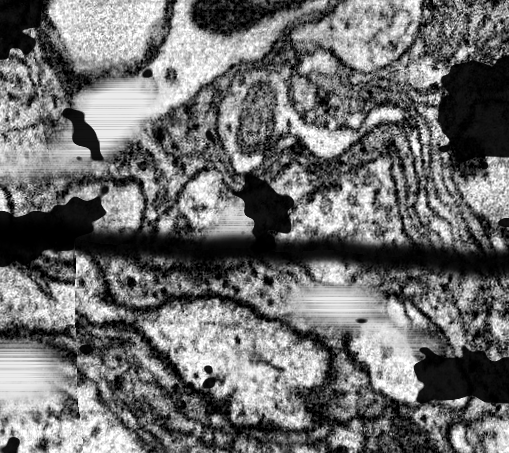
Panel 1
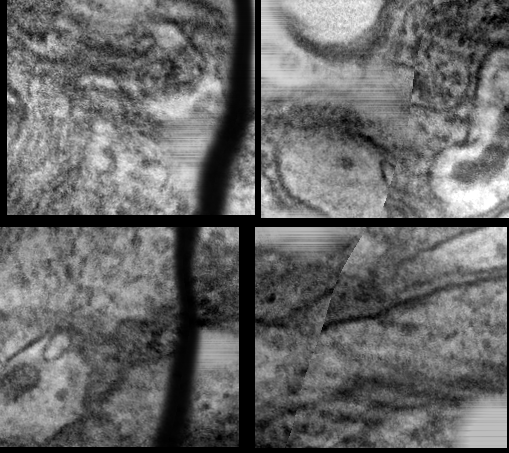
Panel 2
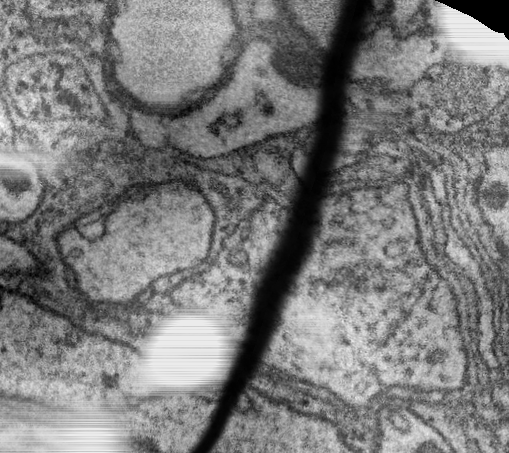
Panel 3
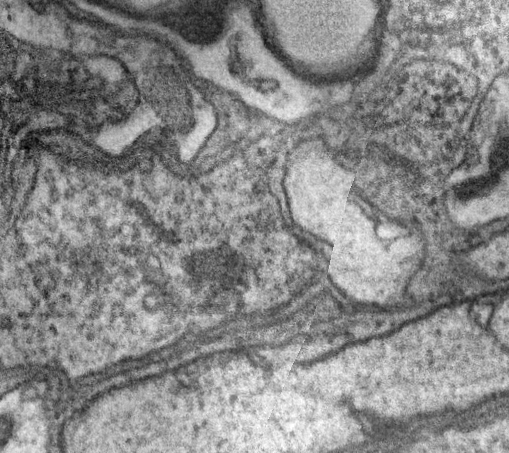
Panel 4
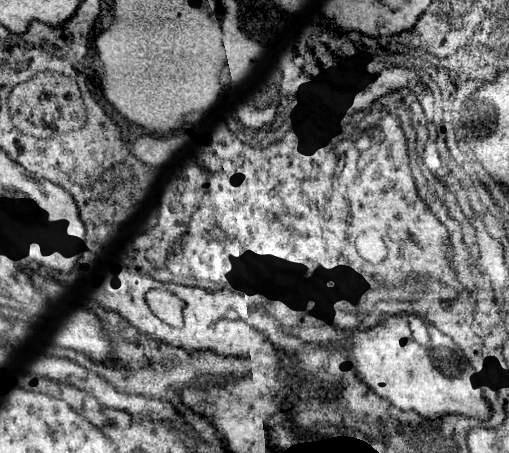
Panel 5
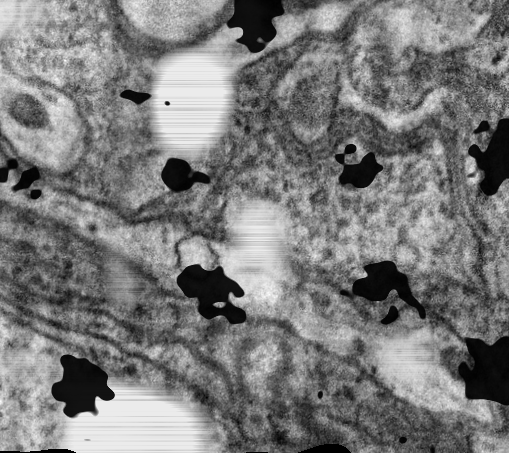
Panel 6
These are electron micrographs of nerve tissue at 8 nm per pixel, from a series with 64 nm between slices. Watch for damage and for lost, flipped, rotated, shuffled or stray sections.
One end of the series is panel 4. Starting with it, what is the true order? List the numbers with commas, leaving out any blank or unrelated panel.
4, 3, 2, 1, 5, 6

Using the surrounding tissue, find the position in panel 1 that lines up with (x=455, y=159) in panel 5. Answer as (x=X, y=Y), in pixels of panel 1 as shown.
(x=438, y=208)

